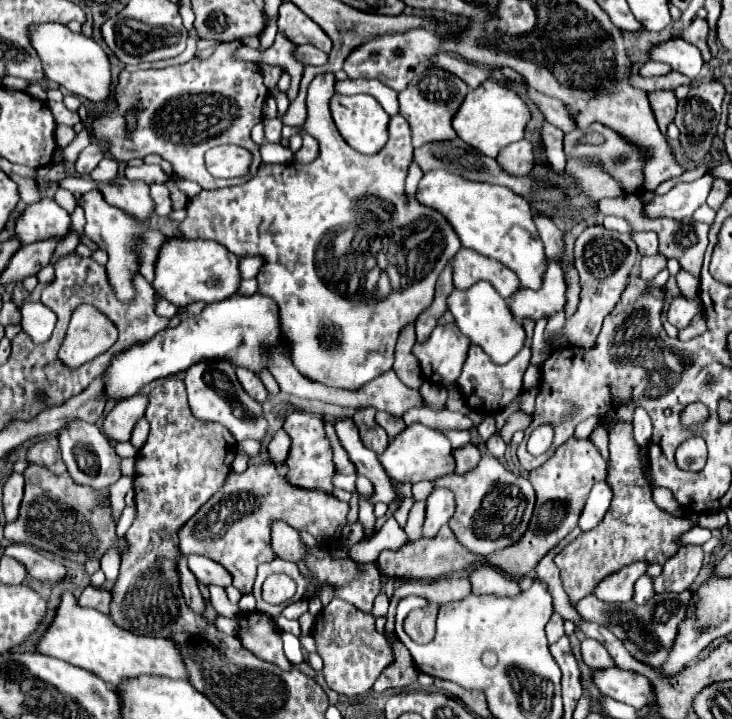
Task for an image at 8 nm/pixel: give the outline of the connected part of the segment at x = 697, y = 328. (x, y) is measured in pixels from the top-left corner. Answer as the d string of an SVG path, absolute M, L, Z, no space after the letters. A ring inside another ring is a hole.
M696 314L696 318L692 318L692 322L678 332L678 340L690 340L694 336L700 336L706 330L706 322L702 314Z

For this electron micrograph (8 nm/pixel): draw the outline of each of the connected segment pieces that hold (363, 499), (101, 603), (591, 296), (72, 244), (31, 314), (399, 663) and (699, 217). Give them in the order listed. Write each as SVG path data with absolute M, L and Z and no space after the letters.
M360 496L360 518L358 520L364 524L366 536L372 536L376 516L374 516L374 504L370 502L370 496Z
M86 586L78 598L80 606L88 606L88 608L94 608L102 614L108 614L108 606L110 606L110 592L104 590L104 588L94 588L94 586Z
M590 226L578 236L574 246L574 266L580 274L580 286L582 286L580 306L578 312L566 322L562 330L574 346L580 348L594 346L602 322L610 314L610 310L618 304L636 262L638 262L638 246L630 234L606 230L604 226Z
M73 231L64 239L59 240L51 258L51 263L54 264L60 258L74 251L76 247L80 244L79 238L80 234L78 234L78 232L76 231Z
M24 302L22 304L22 330L36 342L44 344L52 336L56 324L56 314L46 308L42 302Z
M400 640L390 642L390 646L394 648L394 656L396 656L396 664L390 664L380 678L374 684L374 692L384 692L388 688L404 688L408 684L414 684L418 680L418 670L416 664L412 662L410 652L406 650L406 646Z
M707 204L702 205L693 215L693 220L712 224L716 213Z

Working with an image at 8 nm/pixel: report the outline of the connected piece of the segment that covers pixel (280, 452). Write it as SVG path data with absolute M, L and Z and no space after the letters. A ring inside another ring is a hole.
M280 429L275 433L268 445L268 451L270 452L271 463L276 466L278 462L285 461L291 445L291 439L288 434Z

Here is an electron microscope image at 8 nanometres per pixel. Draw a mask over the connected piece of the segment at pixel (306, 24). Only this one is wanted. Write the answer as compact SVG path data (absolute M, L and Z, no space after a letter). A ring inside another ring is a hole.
M284 2L280 6L278 32L288 36L288 40L294 44L314 44L326 54L332 49L332 40L324 30L306 14L302 14L302 10L292 2Z

